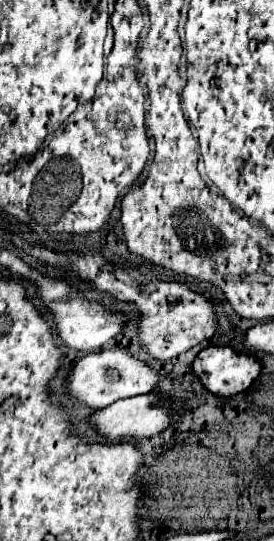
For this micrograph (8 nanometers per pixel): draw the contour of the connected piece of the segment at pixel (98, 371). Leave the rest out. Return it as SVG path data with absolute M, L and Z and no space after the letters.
M119 347L103 349L103 351L83 357L71 369L71 375L69 375L69 387L71 387L73 399L83 401L95 409L103 409L115 403L117 399L133 397L139 393L149 393L157 387L157 383L159 383L159 373L153 367L149 367L145 361L131 355L127 349L119 349Z

